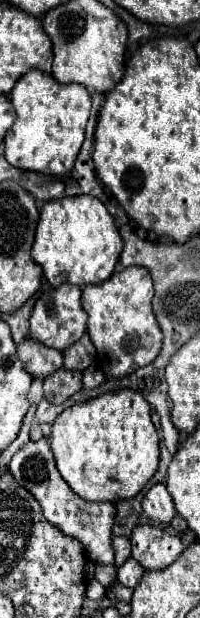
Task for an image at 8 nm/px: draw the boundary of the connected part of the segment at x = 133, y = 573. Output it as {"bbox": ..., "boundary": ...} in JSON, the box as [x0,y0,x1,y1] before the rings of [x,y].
{"bbox":[119,557,145,589],"boundary":[[[129,557],[129,559],[119,567],[119,577],[125,577],[125,585],[127,585],[129,589],[133,589],[133,587],[139,583],[139,579],[141,579],[143,573],[145,573],[145,569],[143,569],[133,557]]]}

